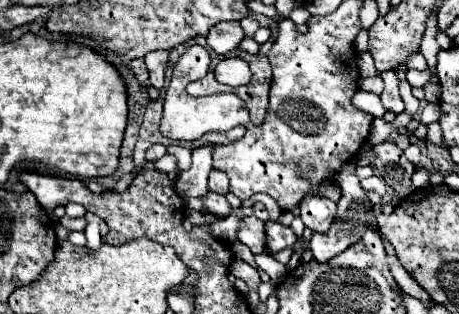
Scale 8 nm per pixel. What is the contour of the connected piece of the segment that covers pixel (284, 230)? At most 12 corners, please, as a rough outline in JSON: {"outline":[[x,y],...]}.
{"outline":[[267,221],[267,251],[291,247],[293,229]]}

